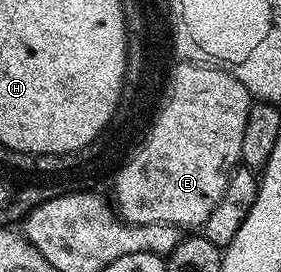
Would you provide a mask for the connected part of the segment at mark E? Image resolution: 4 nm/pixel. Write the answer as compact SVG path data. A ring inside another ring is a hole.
M208 62L177 64L168 80L168 101L164 109L157 114L144 145L125 162L124 169L116 176L115 203L119 215L129 224L175 224L181 230L196 230L210 218L210 210L218 206L228 179L241 163L242 133L246 131L246 118L254 100L246 86L223 67Z

